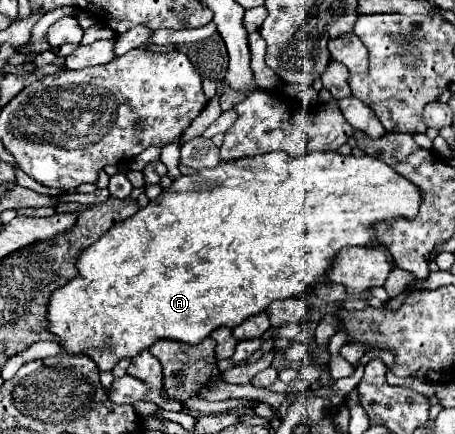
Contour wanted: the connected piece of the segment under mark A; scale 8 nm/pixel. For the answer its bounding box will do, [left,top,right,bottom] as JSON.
[46,151,422,371]

